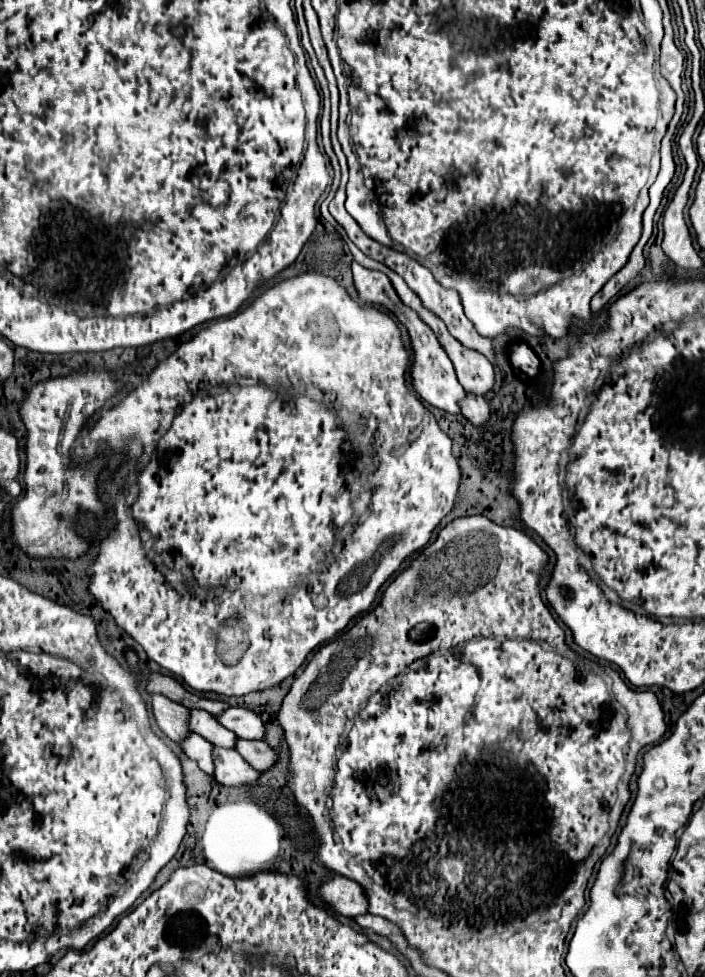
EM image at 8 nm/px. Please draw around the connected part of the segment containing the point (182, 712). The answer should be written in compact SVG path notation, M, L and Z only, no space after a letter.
M152 694L150 698L152 704L152 712L156 718L158 728L174 742L184 740L186 736L190 736L190 728L188 728L188 714L190 710L182 704L176 704L172 700L168 700L162 694Z

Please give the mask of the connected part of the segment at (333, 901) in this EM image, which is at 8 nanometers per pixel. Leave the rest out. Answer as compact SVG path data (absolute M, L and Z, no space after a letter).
M328 872L324 882L318 890L324 904L328 904L334 912L342 916L360 916L366 914L368 902L364 896L364 890L350 878L340 876L336 872Z

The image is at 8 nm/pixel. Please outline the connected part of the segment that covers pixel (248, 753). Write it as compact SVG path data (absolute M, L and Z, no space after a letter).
M236 740L236 752L258 772L268 770L276 762L276 752L264 740Z

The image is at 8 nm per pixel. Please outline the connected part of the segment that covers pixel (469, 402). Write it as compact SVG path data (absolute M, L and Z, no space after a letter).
M468 394L462 400L462 416L476 428L486 426L486 420L490 420L490 404L482 396Z

